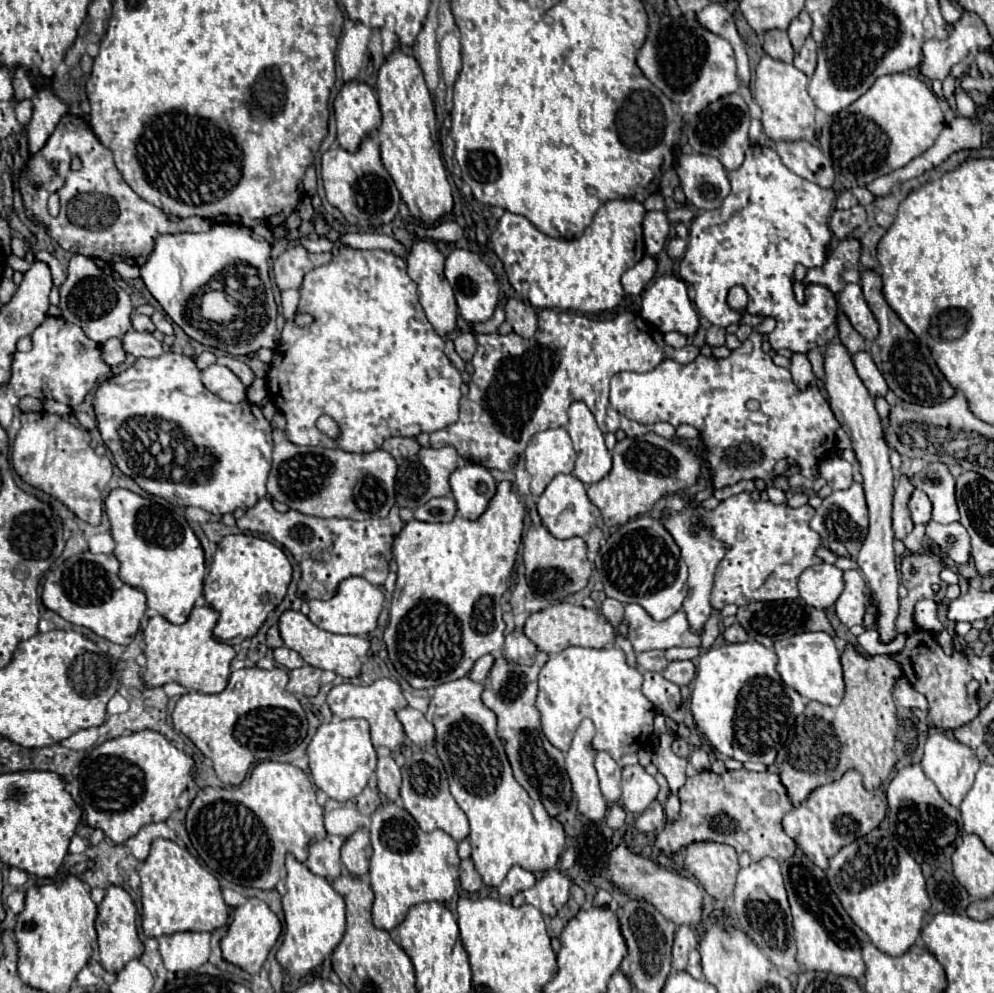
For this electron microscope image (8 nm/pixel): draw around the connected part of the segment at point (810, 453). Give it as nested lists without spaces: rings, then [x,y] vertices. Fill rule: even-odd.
[[[757,330],[751,332],[751,336],[731,352],[731,356],[723,360],[713,358],[697,358],[687,366],[681,366],[677,362],[665,360],[655,370],[637,374],[637,372],[619,372],[611,378],[611,406],[627,416],[629,420],[635,420],[639,424],[657,424],[657,422],[669,422],[671,426],[689,424],[699,430],[699,438],[707,450],[707,462],[713,470],[713,488],[721,490],[725,486],[737,484],[739,480],[765,480],[767,486],[773,486],[775,464],[783,458],[791,458],[793,464],[787,466],[783,472],[785,478],[793,474],[803,474],[807,480],[819,478],[819,456],[831,454],[835,450],[835,432],[839,430],[839,424],[823,398],[821,390],[817,386],[807,386],[807,390],[799,390],[795,382],[791,380],[791,374],[787,368],[779,368],[773,364],[771,356],[761,350],[763,334]],[[747,400],[757,400],[759,410],[749,410]]]

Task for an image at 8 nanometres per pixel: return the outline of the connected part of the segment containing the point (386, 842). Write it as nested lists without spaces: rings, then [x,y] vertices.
[[[389,802],[371,816],[371,888],[375,892],[373,924],[393,930],[407,910],[421,902],[447,902],[457,890],[457,842],[443,830],[423,832],[413,816],[399,804]]]

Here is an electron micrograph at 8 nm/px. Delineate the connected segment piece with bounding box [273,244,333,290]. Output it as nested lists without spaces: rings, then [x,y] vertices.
[[[295,244],[293,248],[287,248],[277,260],[275,260],[275,282],[279,290],[299,290],[303,278],[307,272],[325,266],[333,258],[331,252],[313,254],[303,244]]]

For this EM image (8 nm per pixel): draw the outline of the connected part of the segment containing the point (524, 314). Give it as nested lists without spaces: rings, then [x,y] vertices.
[[[509,298],[505,306],[505,314],[507,314],[507,322],[513,326],[513,330],[519,336],[531,338],[537,332],[537,312],[529,302]]]

